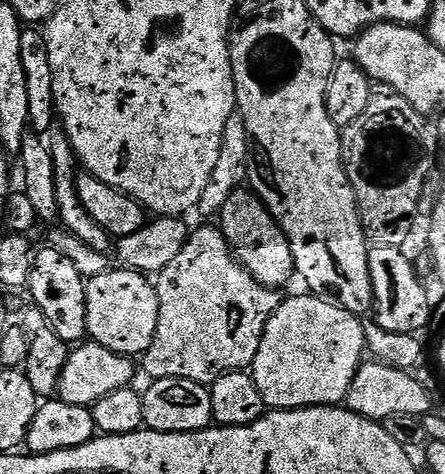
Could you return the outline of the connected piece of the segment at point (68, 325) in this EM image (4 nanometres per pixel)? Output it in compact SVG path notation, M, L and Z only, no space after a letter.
M59 248L39 250L35 254L28 291L32 293L33 304L67 344L79 344L89 336L85 276L78 265Z

